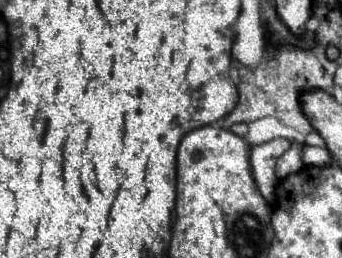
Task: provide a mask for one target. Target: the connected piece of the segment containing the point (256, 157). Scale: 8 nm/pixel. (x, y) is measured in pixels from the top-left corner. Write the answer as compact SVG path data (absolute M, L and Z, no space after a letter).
M275 138L271 142L251 148L251 172L259 192L263 194L263 198L267 198L269 204L275 202L275 194L273 194L277 186L275 162L285 150L289 150L289 146L291 146L291 140Z

